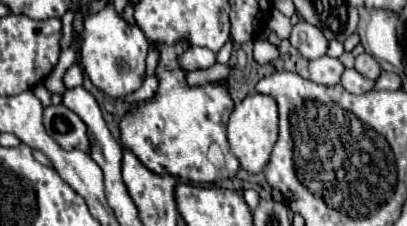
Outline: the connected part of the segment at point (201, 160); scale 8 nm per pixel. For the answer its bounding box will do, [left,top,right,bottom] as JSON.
[119,43,239,183]

